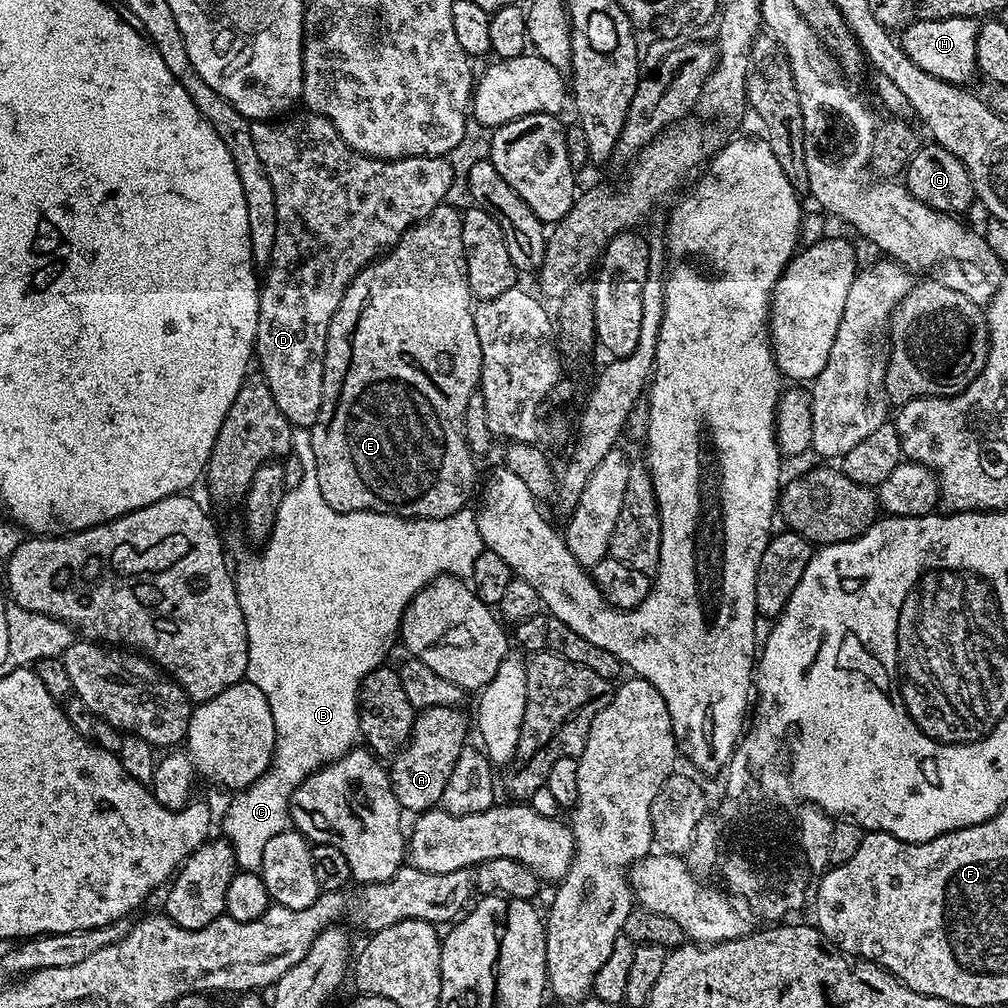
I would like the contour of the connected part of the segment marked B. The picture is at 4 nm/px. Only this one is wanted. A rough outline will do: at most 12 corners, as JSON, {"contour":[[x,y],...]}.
{"contour":[[314,451],[235,569],[278,782],[361,743],[408,603],[476,512],[335,512]]}

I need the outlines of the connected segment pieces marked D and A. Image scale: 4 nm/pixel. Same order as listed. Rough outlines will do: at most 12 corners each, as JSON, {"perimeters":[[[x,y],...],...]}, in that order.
{"perimeters":[[[316,112],[252,124],[278,210],[254,356],[308,430],[345,290],[444,203]],[[453,705],[423,709],[388,768],[395,800],[439,805],[467,745]]]}

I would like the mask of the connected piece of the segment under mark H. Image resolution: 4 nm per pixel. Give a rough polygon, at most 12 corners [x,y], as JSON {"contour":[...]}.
{"contour":[[911,21],[900,46],[916,68],[964,86],[981,21]]}

